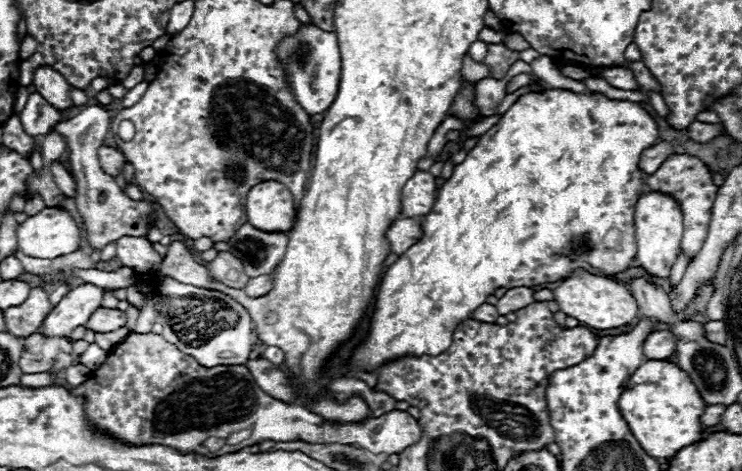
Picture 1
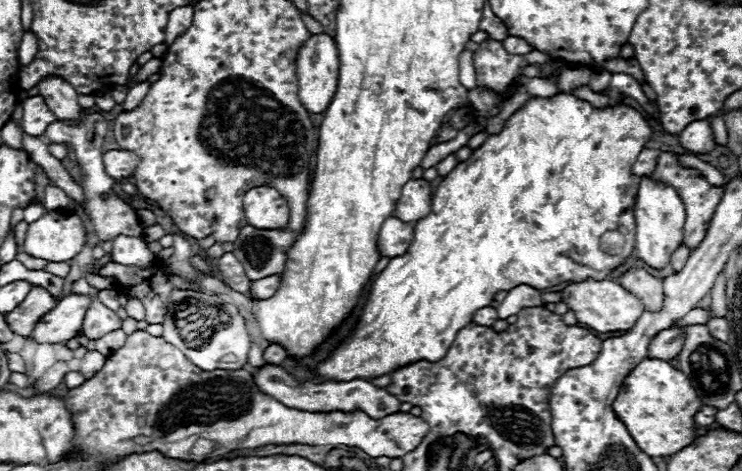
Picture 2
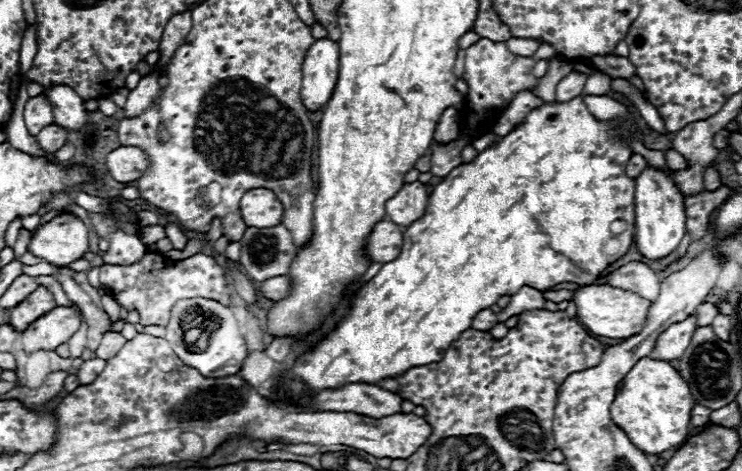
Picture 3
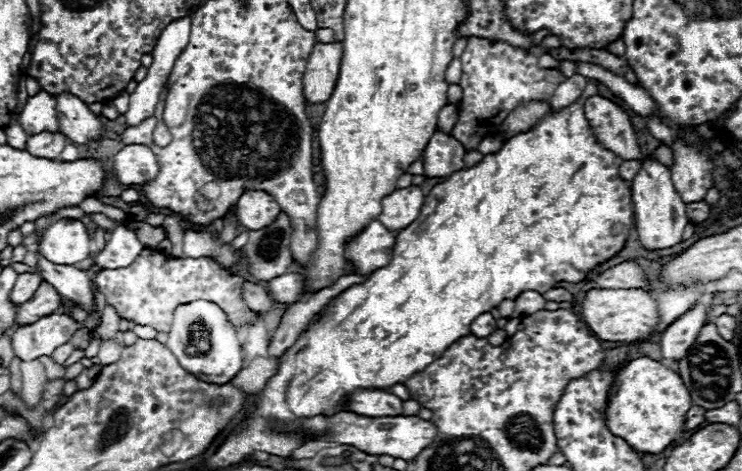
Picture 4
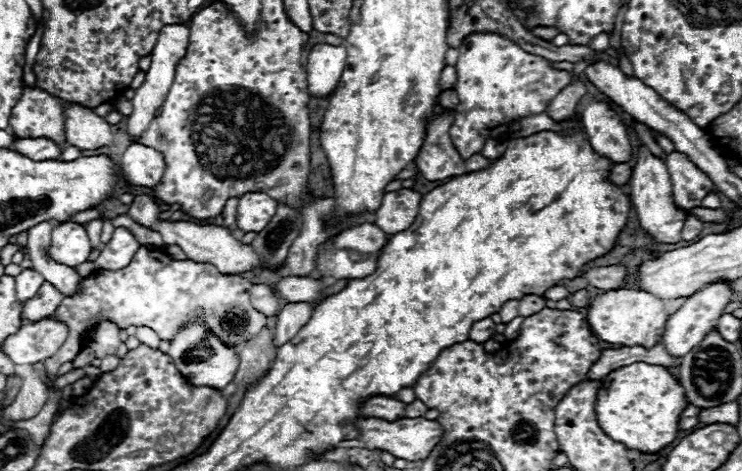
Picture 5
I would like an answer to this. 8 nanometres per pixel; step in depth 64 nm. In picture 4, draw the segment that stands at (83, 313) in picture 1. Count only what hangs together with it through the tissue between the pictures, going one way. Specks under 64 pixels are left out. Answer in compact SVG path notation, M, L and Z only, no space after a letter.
M54 312L40 318L34 324L20 326L12 334L14 354L24 362L34 360L38 356L50 356L54 348L66 344L70 336L78 330L78 322L66 312Z

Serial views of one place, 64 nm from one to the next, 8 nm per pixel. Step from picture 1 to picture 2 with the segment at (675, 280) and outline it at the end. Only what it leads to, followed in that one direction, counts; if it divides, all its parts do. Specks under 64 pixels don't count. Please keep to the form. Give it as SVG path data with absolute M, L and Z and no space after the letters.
M682 244L681 246L679 246L674 254L672 254L672 258L671 258L671 267L674 270L674 273L678 273L680 272L688 257L690 255L690 248L688 248L686 245Z

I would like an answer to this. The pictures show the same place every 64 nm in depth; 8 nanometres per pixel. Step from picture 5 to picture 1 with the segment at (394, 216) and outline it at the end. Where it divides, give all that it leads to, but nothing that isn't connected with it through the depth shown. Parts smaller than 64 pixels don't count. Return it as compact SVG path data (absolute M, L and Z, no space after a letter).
M416 170L402 190L402 216L424 216L432 210L436 200L436 178L428 170Z

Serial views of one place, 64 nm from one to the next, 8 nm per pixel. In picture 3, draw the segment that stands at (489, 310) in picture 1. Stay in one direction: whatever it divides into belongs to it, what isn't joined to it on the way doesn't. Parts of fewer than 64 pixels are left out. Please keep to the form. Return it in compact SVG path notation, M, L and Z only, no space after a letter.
M490 308L480 310L472 320L472 328L476 328L476 330L492 330L496 324L498 324L498 318Z

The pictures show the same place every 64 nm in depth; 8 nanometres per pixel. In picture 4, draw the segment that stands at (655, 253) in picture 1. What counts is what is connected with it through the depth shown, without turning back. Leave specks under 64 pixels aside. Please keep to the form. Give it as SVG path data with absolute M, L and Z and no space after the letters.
M644 160L640 172L630 182L632 188L632 204L634 204L634 220L638 240L646 250L662 250L682 242L682 232L688 224L686 204L678 196L672 180L670 170L656 160Z

